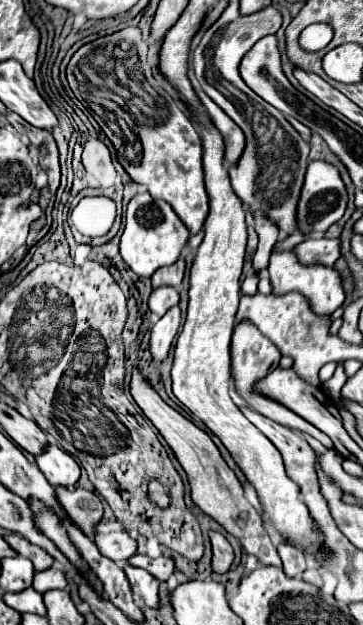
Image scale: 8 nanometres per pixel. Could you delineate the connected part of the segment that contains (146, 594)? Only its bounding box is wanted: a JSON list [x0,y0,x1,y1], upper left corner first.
[124,564,158,608]

